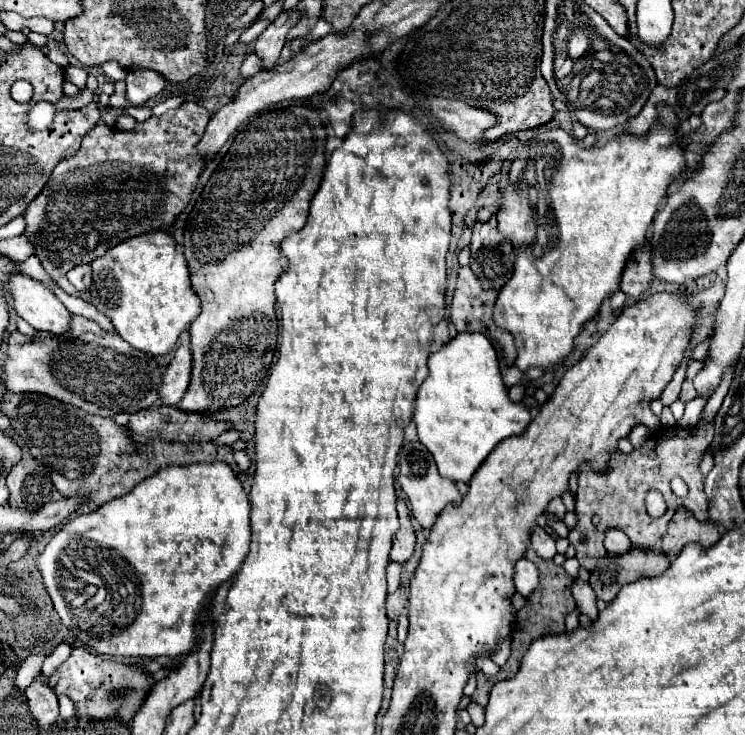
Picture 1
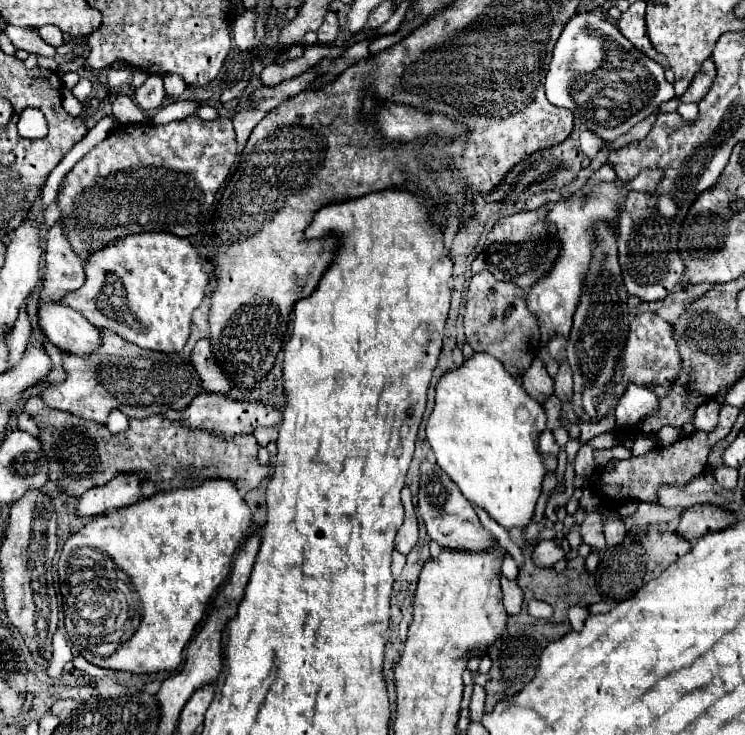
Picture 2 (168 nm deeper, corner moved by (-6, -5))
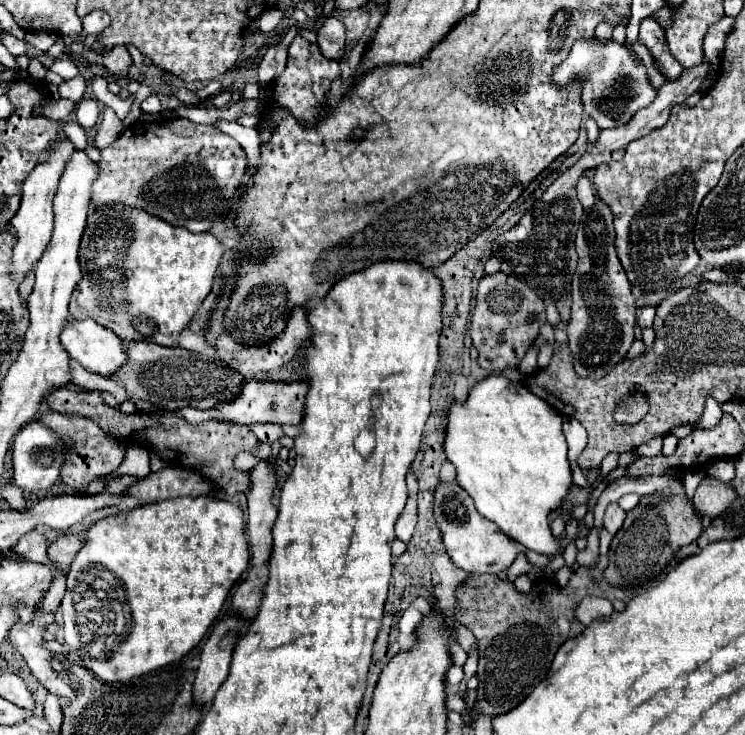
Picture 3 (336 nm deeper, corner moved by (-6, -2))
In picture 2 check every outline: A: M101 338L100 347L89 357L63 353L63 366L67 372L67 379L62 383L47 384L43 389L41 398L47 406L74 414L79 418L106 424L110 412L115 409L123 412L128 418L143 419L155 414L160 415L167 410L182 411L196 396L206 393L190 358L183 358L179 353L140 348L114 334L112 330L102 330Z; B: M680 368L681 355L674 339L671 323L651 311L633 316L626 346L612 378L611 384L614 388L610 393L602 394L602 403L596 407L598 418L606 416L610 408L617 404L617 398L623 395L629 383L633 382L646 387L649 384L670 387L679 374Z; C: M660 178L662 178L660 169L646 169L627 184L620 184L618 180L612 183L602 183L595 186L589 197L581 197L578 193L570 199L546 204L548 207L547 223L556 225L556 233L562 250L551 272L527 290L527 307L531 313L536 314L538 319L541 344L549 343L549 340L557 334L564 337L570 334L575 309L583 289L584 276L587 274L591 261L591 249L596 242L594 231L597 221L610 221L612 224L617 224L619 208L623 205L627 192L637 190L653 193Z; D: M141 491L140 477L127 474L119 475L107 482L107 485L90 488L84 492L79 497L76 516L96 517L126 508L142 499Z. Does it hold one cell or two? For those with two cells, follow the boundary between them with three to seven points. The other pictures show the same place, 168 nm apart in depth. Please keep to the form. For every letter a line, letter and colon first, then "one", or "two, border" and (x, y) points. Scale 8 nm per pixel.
A: one
B: one
C: one
D: one

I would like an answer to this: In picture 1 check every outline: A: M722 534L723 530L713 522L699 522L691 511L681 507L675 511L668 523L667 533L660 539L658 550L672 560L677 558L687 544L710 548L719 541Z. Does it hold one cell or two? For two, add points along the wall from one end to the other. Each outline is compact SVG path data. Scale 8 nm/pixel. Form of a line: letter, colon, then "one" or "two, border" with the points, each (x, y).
A: one

